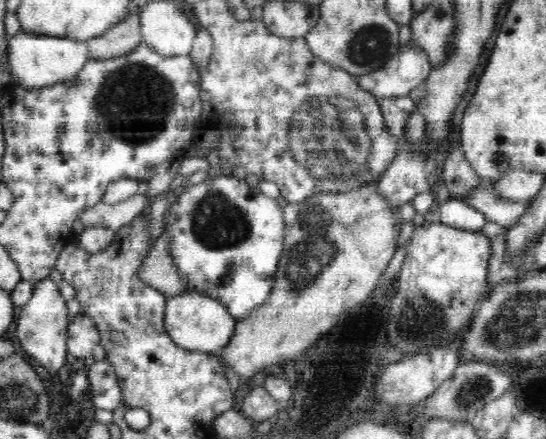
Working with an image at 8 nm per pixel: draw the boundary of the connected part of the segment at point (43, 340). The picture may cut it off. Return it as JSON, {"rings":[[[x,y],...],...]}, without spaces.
{"rings":[[[43,279],[34,284],[32,296],[25,305],[20,307],[16,321],[16,338],[20,348],[34,360],[38,360],[48,372],[60,372],[68,354],[68,309],[67,300],[60,294],[58,285],[51,279]]]}

